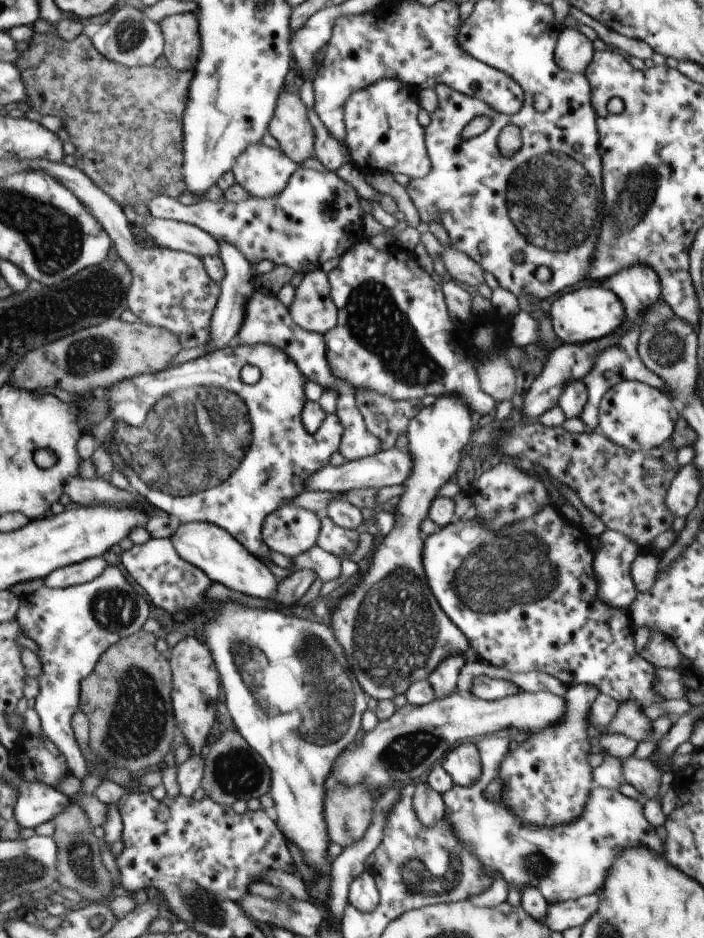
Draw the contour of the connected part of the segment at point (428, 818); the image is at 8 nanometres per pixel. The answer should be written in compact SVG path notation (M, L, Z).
M427 783L415 784L415 792L411 800L416 816L422 822L422 826L432 828L436 822L443 819L445 806L442 795L436 790L432 790Z

